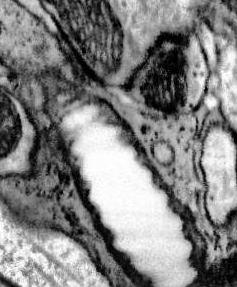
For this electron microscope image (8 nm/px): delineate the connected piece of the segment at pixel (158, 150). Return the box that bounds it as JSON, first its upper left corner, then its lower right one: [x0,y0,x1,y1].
[153,142,173,164]

